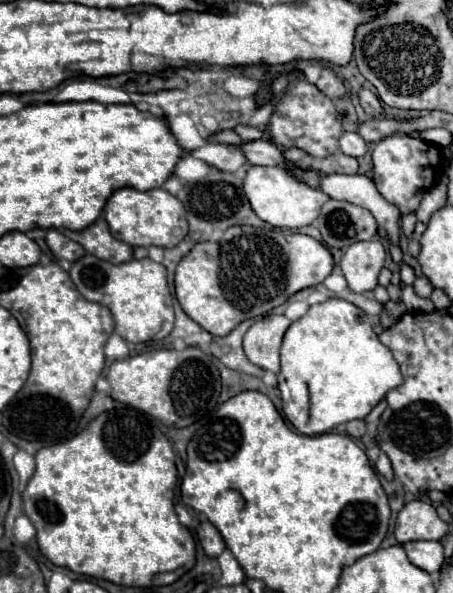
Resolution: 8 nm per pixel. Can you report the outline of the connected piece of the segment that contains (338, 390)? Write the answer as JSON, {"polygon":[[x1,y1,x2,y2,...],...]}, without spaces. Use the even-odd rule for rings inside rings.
{"polygon":[[335,297,327,299,325,303,311,305,301,319,289,325,281,345,279,373,285,377,291,389,291,399,305,409,305,425,293,425,303,435,321,435,341,423,365,419,369,411,403,381,397,361,393,359,391,351,381,345,369,317,353,303]]}

